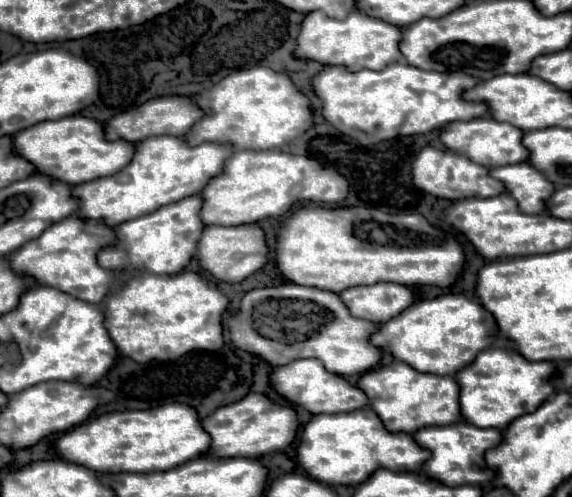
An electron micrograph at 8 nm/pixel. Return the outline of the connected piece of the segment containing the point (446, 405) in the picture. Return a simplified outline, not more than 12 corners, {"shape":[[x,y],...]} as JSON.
{"shape":[[402,361],[356,383],[392,433],[452,425],[456,379]]}

